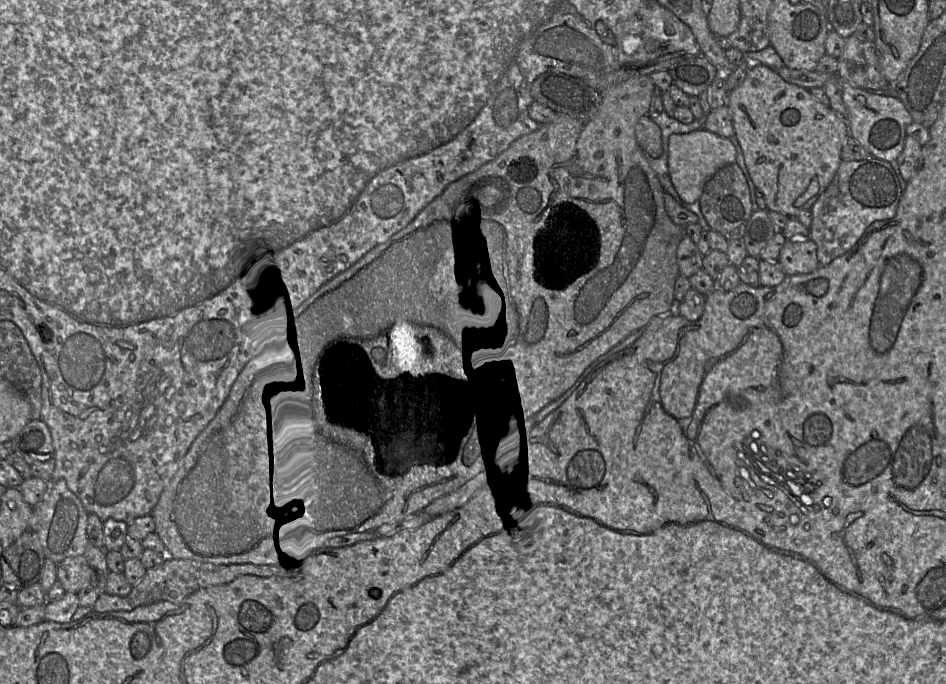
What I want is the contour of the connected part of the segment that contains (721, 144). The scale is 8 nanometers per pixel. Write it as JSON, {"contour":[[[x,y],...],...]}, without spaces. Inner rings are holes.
{"contour":[[[705,129],[687,134],[673,134],[668,140],[668,170],[671,182],[680,199],[686,203],[698,202],[706,183],[726,165],[734,164],[736,150],[728,138]]]}

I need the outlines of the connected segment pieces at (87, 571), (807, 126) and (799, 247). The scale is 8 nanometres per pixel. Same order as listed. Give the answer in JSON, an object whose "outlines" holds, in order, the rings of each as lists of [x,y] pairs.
{"outlines":[[[[83,555],[68,557],[57,564],[57,579],[66,592],[78,593],[91,584],[92,568]]],[[[764,64],[748,67],[741,85],[727,94],[726,106],[731,112],[734,136],[741,147],[746,168],[756,190],[763,194],[766,210],[790,218],[796,218],[804,210],[811,210],[833,180],[842,161],[841,151],[850,136],[846,120],[816,100],[808,89],[786,82],[776,70]]],[[[811,239],[786,240],[780,251],[779,264],[788,276],[815,271],[820,266],[815,242]]]]}

